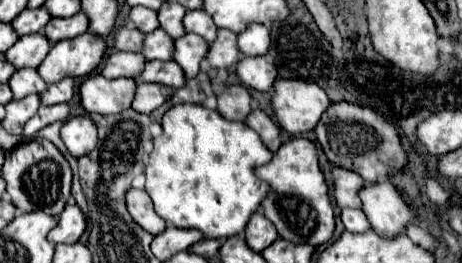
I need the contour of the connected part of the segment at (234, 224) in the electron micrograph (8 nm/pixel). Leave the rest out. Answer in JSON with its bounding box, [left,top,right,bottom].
[145,105,273,239]

